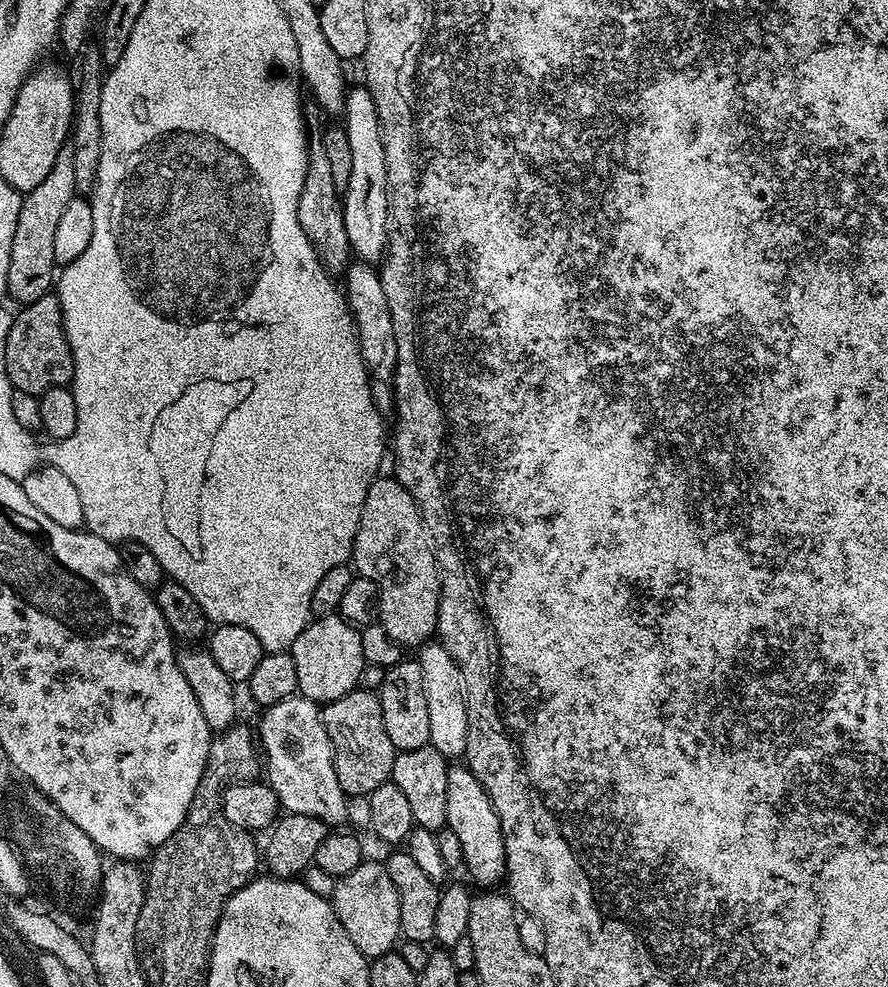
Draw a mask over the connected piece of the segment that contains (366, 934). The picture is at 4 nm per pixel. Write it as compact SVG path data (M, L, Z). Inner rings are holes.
M365 862L350 870L350 874L339 877L330 903L338 922L342 922L342 930L350 934L350 942L354 942L364 956L384 956L397 947L401 939L398 890L394 890L394 882L390 882L390 874L383 863Z

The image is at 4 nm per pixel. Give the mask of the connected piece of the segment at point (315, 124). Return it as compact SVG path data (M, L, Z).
M309 115L306 120L308 138L308 169L302 184L302 194L298 198L298 222L312 243L316 257L320 259L324 271L333 278L345 275L349 265L353 263L350 238L346 238L346 222L341 189L334 186L334 177L330 175L330 162L324 145L324 128L316 116Z

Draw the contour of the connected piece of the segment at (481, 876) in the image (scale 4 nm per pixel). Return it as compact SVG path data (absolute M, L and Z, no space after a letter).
M456 762L446 774L446 827L458 834L462 841L463 867L468 868L472 880L488 890L491 884L505 879L504 835L498 822L498 814L478 778L463 763Z

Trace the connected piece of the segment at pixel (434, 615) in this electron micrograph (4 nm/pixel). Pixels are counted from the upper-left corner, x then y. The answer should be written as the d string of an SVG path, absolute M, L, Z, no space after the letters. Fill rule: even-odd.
M381 475L373 480L362 506L362 518L358 522L356 537L352 539L351 563L359 575L370 578L380 592L378 622L400 644L401 649L419 649L437 635L436 623L440 613L440 568L436 565L436 553L424 531L424 519L414 502L410 490L402 486L395 475Z

